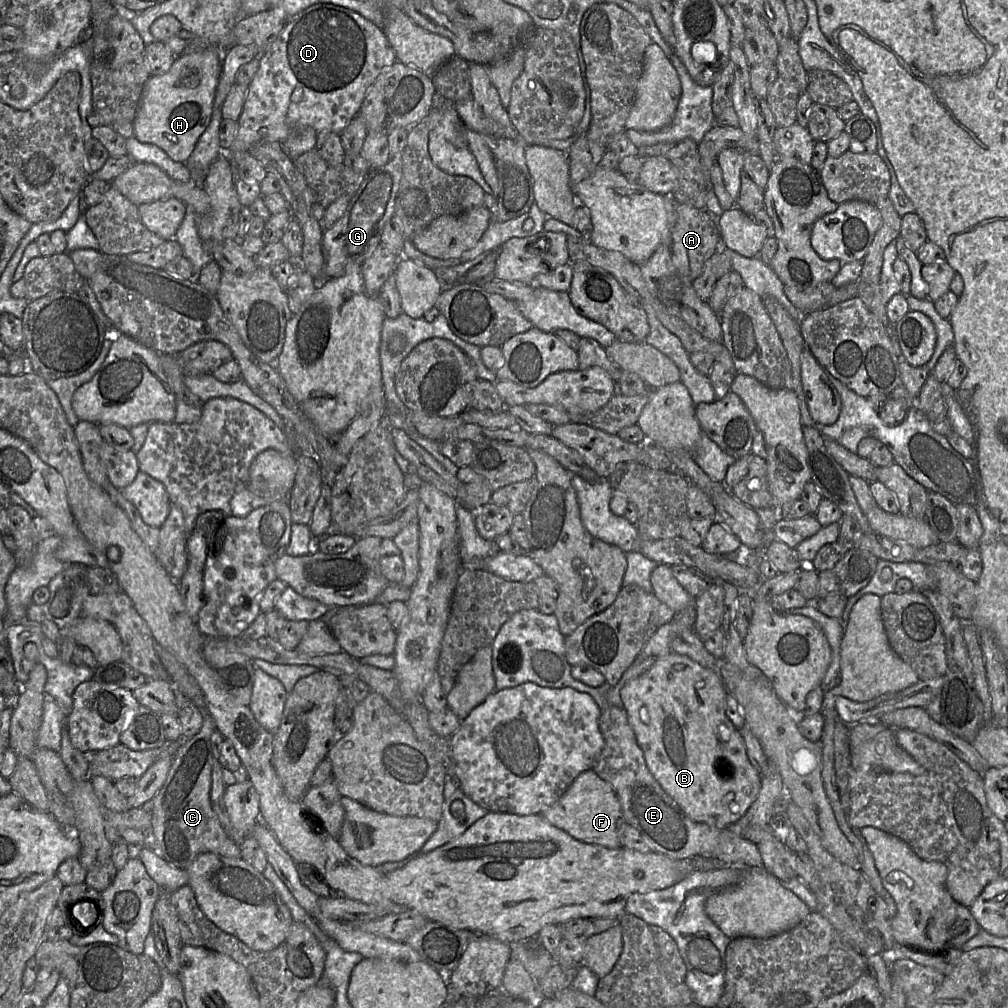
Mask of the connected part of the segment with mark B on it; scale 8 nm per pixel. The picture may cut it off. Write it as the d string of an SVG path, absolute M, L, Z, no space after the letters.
M673 651L657 657L648 671L629 680L620 691L629 725L653 777L690 819L717 828L736 823L761 788L761 775L748 759L740 731L726 715L727 694L718 670L705 668Z

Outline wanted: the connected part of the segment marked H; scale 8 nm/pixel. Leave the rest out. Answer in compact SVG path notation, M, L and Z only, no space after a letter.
M214 45L176 56L166 73L151 76L144 85L134 119L136 139L154 144L172 160L185 163L209 126L222 62L223 51Z

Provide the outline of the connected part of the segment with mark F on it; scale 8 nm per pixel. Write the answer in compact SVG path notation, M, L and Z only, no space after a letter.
M592 769L580 773L561 797L540 814L550 824L565 831L573 838L610 849L622 847L621 837L625 826L628 825L612 786Z

